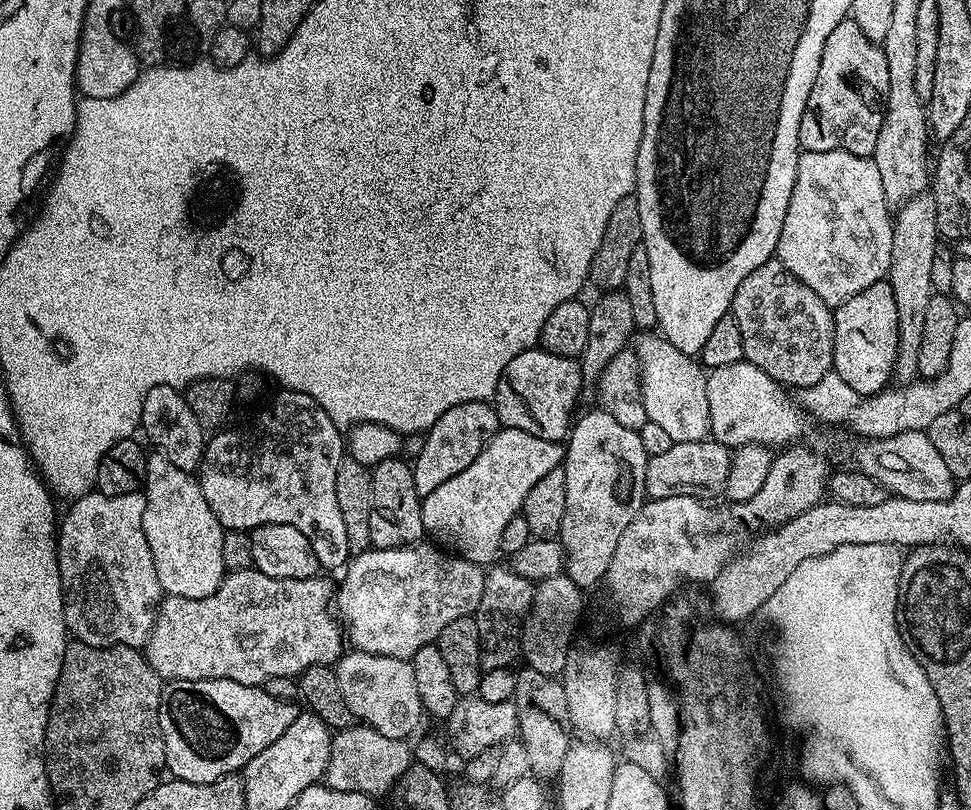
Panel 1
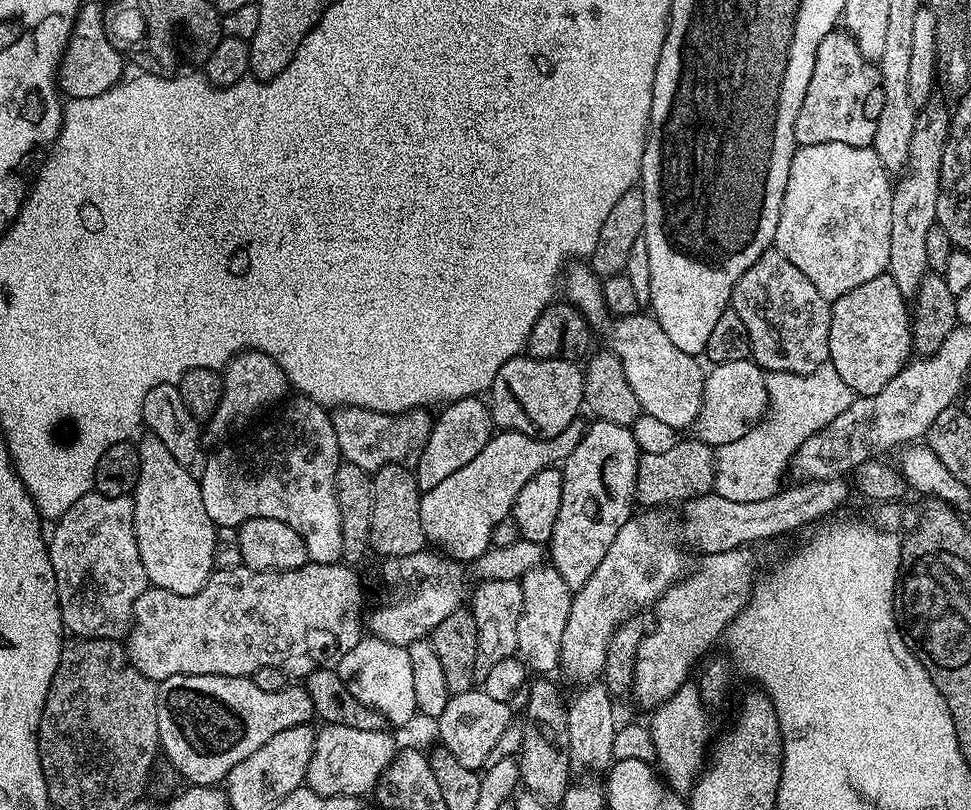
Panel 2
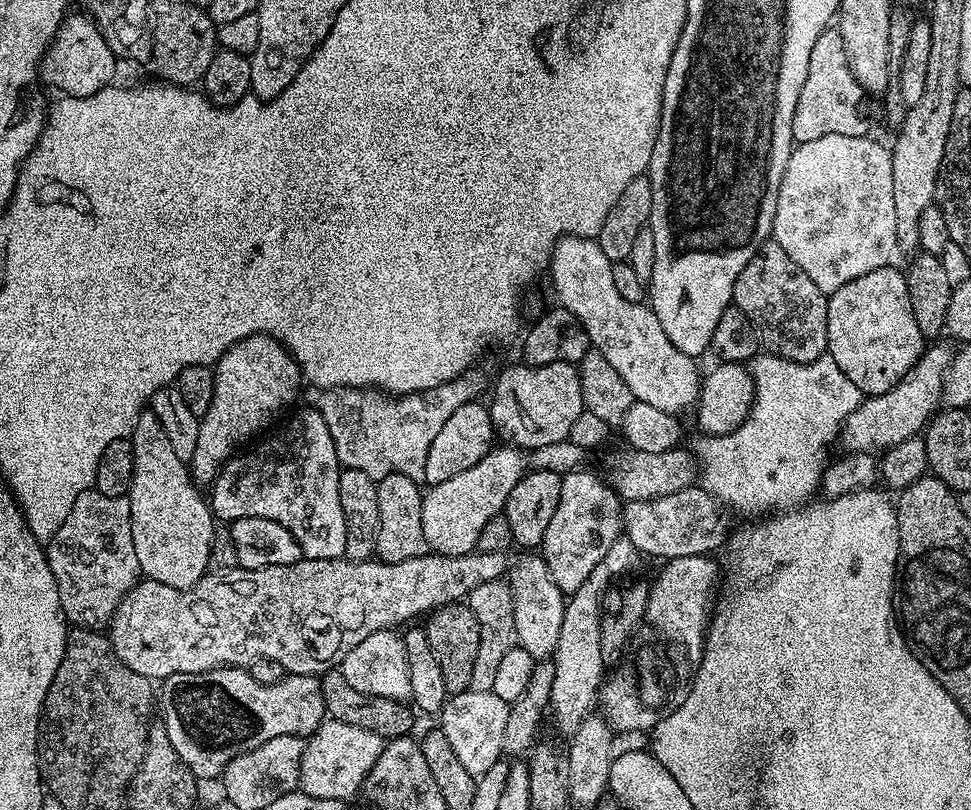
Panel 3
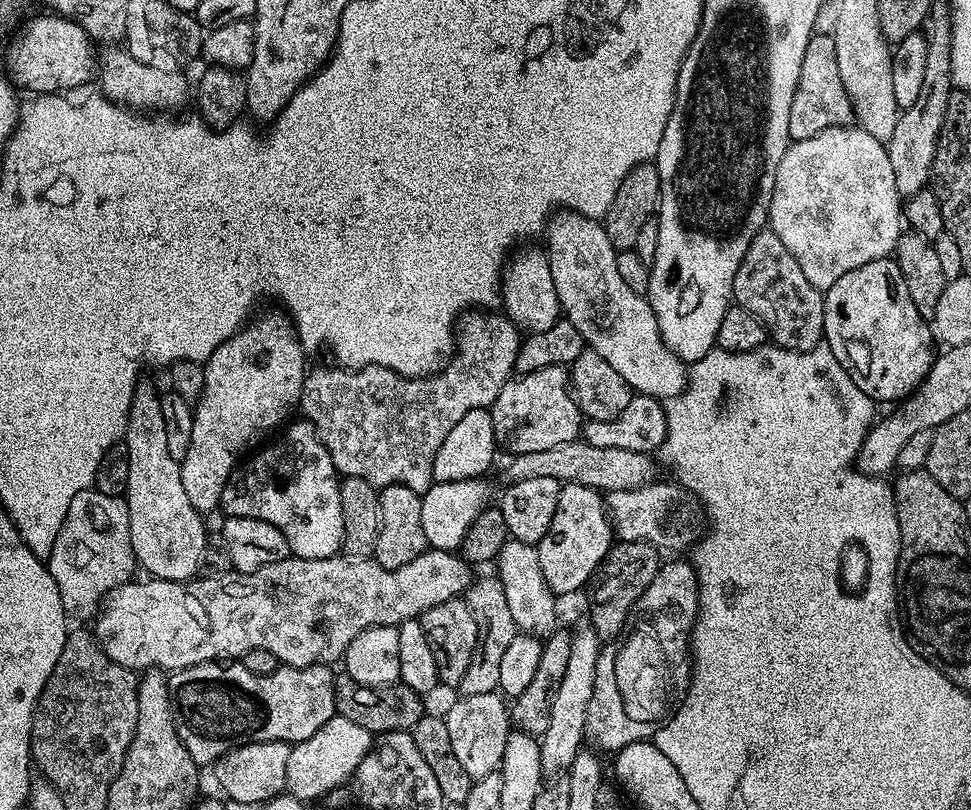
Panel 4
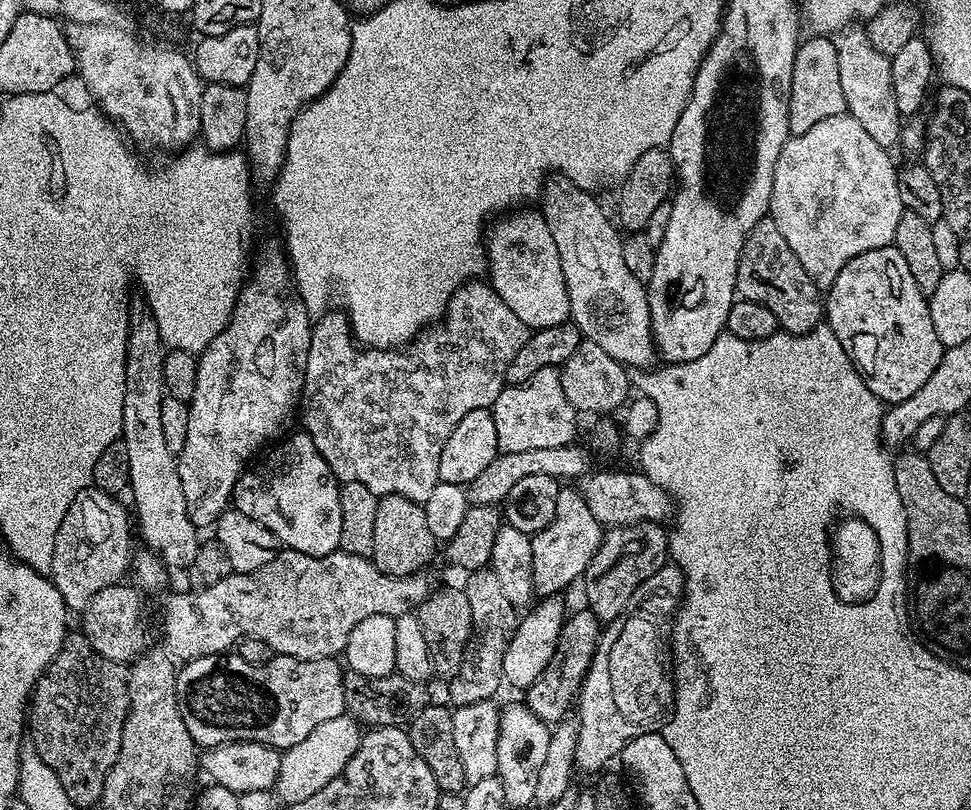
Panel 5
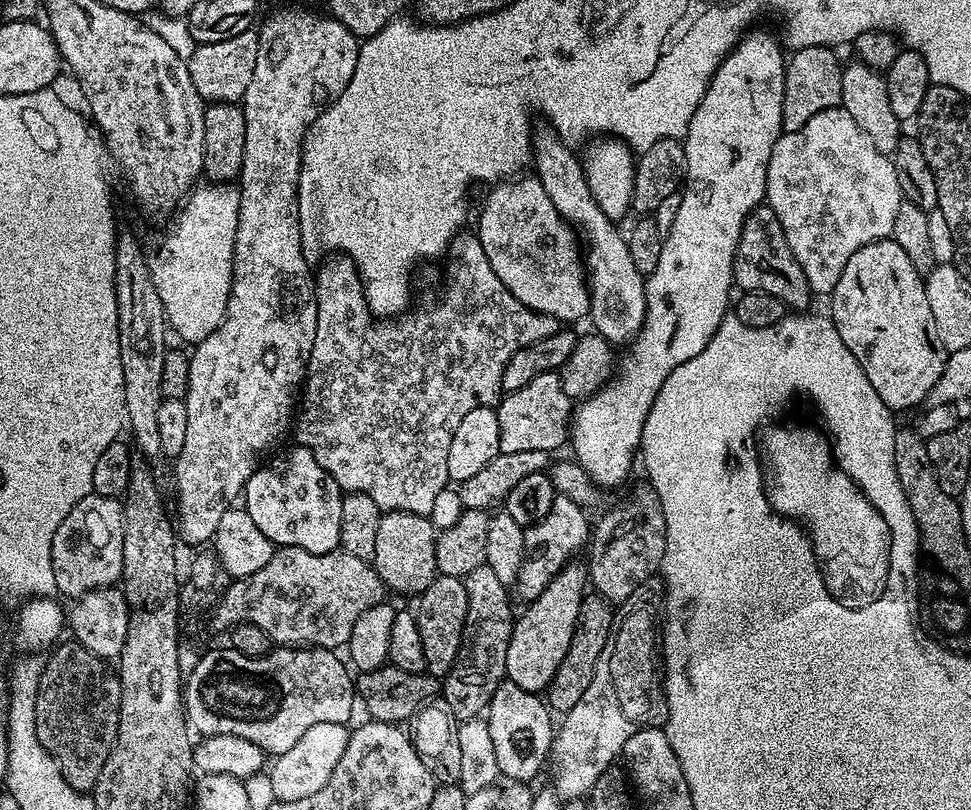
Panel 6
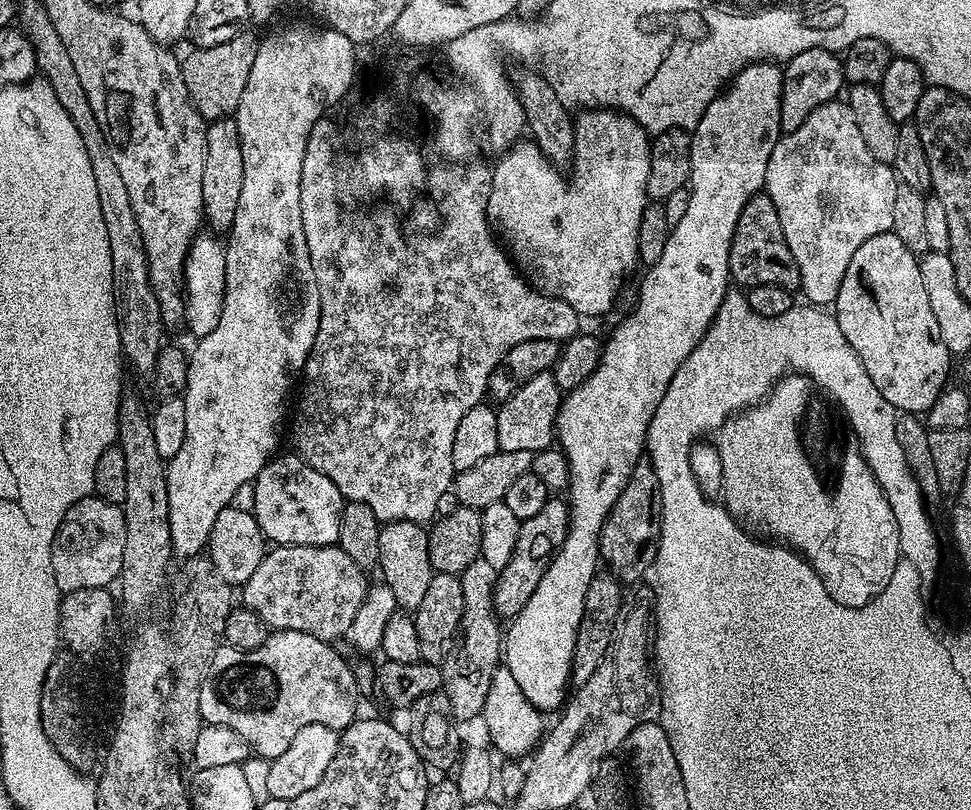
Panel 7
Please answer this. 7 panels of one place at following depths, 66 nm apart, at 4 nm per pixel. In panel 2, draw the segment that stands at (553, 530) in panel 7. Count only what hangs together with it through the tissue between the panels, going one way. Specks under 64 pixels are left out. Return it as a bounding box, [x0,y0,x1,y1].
[550,419,642,590]

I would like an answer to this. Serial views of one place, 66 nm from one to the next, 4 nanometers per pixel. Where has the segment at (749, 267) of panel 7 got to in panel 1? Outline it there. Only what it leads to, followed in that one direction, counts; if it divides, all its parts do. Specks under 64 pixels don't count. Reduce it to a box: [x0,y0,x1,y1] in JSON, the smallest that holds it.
[730,259,834,390]

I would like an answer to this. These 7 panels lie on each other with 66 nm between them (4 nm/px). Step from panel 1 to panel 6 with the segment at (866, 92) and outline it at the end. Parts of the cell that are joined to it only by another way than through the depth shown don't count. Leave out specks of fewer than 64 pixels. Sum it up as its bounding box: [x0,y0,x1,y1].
[782,46,844,132]

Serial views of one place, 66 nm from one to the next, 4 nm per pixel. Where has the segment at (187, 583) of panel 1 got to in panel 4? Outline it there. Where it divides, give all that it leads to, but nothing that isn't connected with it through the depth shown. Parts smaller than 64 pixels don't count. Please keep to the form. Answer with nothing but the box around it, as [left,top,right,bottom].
[123,383,210,582]

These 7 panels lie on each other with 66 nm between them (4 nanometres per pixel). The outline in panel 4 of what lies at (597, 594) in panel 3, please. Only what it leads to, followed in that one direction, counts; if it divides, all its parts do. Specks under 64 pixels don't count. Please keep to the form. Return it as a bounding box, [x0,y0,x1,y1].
[539,622,602,778]

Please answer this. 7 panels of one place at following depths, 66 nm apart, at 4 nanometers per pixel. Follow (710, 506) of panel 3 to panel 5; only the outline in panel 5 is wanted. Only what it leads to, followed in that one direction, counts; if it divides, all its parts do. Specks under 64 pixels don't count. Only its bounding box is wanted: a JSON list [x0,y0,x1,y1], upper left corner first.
[578,470,674,526]

